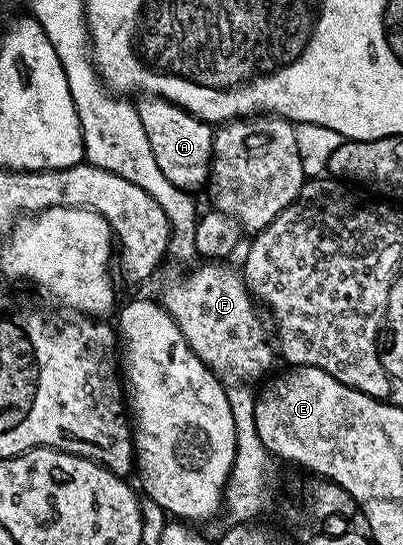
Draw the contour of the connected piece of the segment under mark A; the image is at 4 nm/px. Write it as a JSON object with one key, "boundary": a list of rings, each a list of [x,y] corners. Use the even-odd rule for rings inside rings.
{"boundary":[[[142,97],[136,106],[140,125],[144,125],[144,133],[148,133],[148,145],[152,145],[152,157],[156,157],[156,165],[160,165],[160,173],[181,191],[198,193],[201,187],[203,190],[210,178],[210,163],[214,158],[215,128],[167,99]]]}

